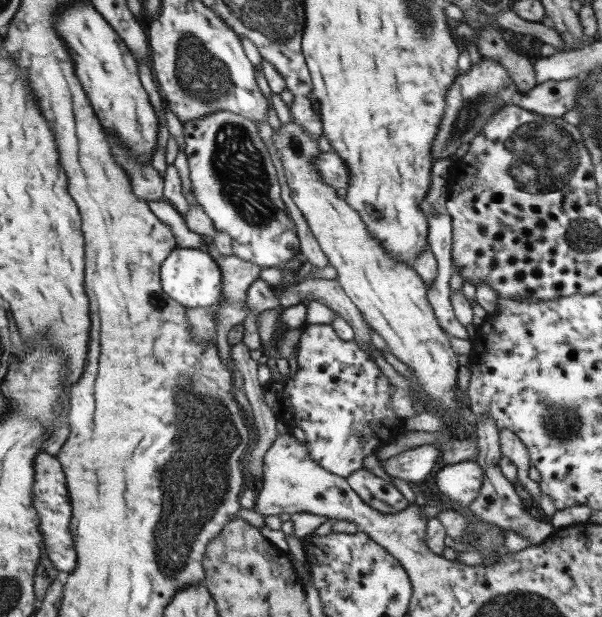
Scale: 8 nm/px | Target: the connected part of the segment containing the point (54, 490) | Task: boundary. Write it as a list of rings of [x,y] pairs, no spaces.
[[[46,452],[38,454],[35,461],[35,472],[32,494],[44,548],[46,548],[50,560],[58,571],[68,574],[75,570],[74,566],[78,563],[78,557],[76,557],[76,547],[74,547],[74,539],[72,538],[72,533],[70,533],[73,507],[68,494],[67,479],[63,475],[60,461],[52,454]]]

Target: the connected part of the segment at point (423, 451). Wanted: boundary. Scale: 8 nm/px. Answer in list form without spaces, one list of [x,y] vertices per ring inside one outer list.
[[[432,444],[418,446],[388,460],[382,460],[380,464],[389,477],[410,484],[426,479],[426,476],[432,472],[440,452],[441,450]]]

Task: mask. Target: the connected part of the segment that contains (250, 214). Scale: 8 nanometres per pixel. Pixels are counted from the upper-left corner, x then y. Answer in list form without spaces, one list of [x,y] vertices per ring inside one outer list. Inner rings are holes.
[[[220,111],[204,115],[204,117],[200,117],[198,120],[186,121],[186,123],[183,124],[182,134],[184,134],[185,138],[184,151],[187,156],[188,166],[190,169],[189,177],[191,179],[191,190],[193,195],[197,202],[200,203],[202,209],[206,211],[206,215],[210,217],[214,227],[231,236],[233,254],[242,258],[242,260],[252,262],[262,268],[281,267],[284,266],[288,260],[295,258],[295,255],[298,252],[301,252],[299,249],[299,238],[297,237],[296,224],[287,213],[286,206],[280,196],[280,184],[278,183],[278,177],[276,176],[276,168],[272,165],[270,152],[258,133],[256,122],[246,119],[246,117],[243,117],[242,115],[235,114],[234,112]]]

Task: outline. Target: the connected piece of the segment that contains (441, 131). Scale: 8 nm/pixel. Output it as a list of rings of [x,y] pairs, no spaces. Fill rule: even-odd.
[[[484,57],[474,63],[466,73],[458,74],[446,94],[444,115],[436,133],[436,140],[432,141],[434,161],[451,159],[462,144],[470,144],[488,118],[502,111],[503,107],[512,105],[512,97],[516,93],[514,81],[496,59]]]

